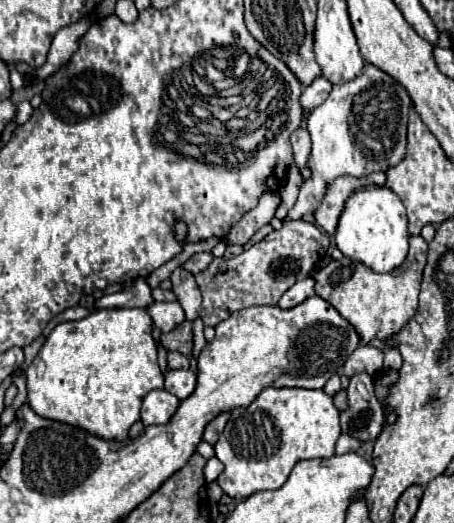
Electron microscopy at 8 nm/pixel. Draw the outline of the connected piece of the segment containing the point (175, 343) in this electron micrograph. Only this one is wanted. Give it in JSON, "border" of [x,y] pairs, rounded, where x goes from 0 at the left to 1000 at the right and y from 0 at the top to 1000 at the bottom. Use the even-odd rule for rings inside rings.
{"border":[[[407,612],[403,620],[394,620],[385,631],[355,639],[355,658],[368,669],[390,669],[407,681],[421,681],[425,669],[425,635],[421,635],[421,616]]]}

